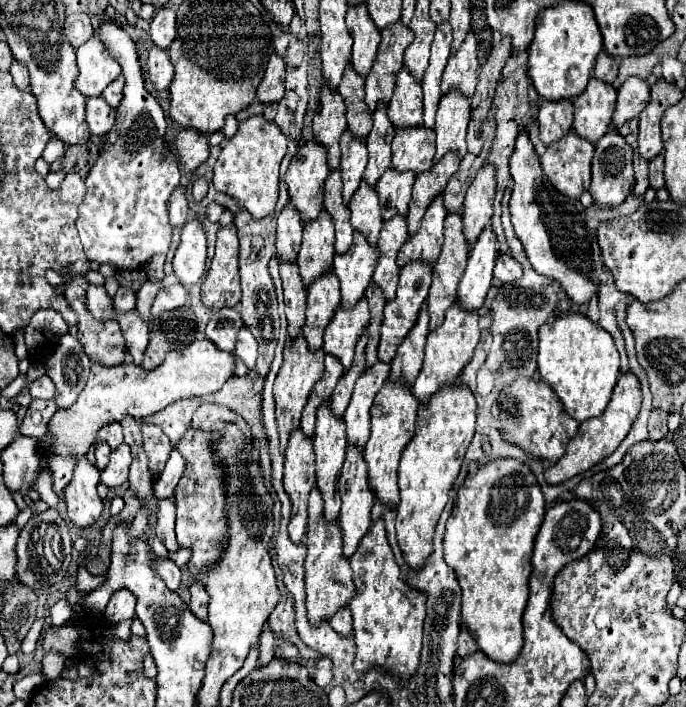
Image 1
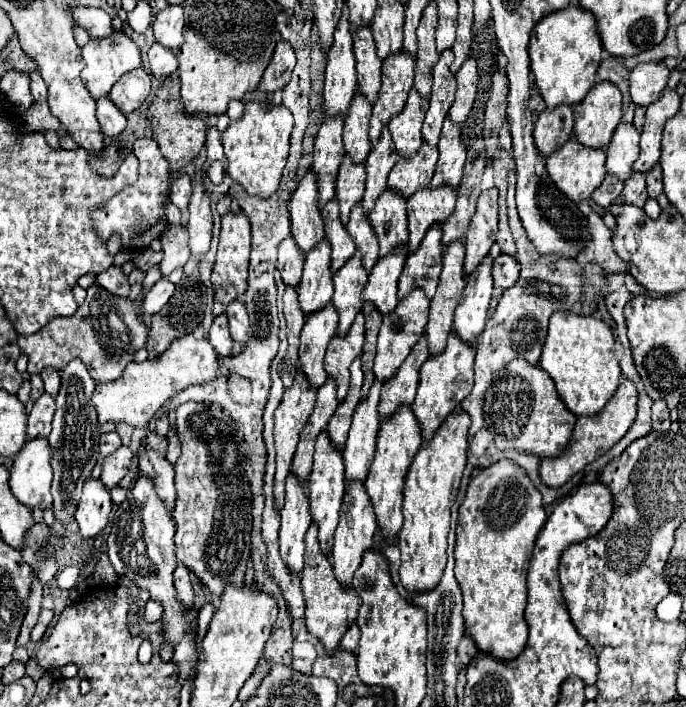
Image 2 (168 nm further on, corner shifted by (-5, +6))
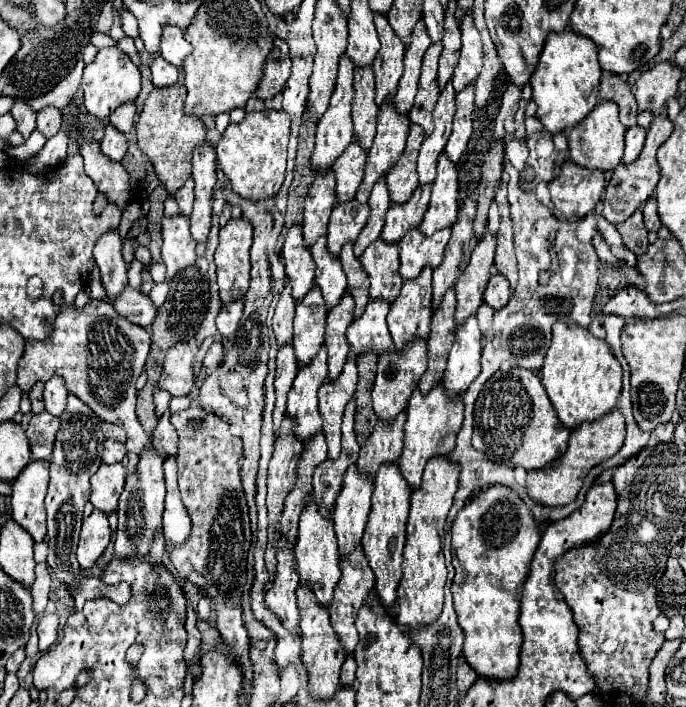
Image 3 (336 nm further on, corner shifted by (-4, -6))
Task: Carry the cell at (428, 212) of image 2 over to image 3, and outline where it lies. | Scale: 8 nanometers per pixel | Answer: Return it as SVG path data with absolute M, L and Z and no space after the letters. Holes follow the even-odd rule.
M419 226L411 228L399 244L401 252L401 276L403 280L417 278L423 266L437 266L443 260L443 250L449 242L451 228L437 230L433 236L425 236Z

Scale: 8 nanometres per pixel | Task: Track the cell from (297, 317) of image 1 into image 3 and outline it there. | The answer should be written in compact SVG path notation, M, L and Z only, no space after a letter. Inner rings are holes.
M285 344L285 346L281 346L281 350L277 354L277 376L275 376L277 404L275 404L275 410L273 410L275 432L279 432L277 428L281 426L285 406L287 406L287 394L291 390L295 374L297 374L297 358L295 358L295 352L293 352L293 344Z

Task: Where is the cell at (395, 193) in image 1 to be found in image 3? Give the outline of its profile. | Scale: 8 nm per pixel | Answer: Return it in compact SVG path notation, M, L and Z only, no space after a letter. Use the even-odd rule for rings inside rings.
M381 236L367 246L361 264L371 280L371 296L393 302L401 292L403 278L399 274L399 244L385 242Z

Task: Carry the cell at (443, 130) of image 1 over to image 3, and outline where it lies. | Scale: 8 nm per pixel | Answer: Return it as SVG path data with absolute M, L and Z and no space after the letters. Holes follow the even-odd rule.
M443 152L439 156L439 164L437 164L437 178L433 182L431 202L425 212L423 222L419 226L423 234L433 234L435 230L453 226L453 220L457 218L457 208L459 208L457 194L459 194L457 168Z

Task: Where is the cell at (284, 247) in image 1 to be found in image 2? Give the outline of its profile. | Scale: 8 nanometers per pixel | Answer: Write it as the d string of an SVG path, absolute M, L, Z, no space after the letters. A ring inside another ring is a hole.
M288 236L278 248L278 270L280 270L282 282L286 286L298 288L298 282L302 276L302 266L304 266L304 254L298 250L294 238Z

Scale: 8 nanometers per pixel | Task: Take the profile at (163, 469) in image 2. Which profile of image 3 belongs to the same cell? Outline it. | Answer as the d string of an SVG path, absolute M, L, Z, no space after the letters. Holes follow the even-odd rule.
M91 298L83 308L61 308L51 336L25 342L25 352L17 370L17 386L23 392L29 392L35 382L47 382L51 376L61 376L67 390L81 396L103 422L115 422L127 432L125 448L139 456L153 446L135 414L135 382L149 356L149 346L151 336L145 328L125 320L109 300Z

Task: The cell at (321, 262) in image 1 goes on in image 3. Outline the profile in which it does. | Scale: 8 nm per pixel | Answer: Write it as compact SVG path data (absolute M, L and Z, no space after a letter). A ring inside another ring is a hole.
M313 286L301 302L297 302L295 314L295 336L293 346L297 352L297 364L307 364L319 350L325 340L327 324L327 306L321 296L321 290Z

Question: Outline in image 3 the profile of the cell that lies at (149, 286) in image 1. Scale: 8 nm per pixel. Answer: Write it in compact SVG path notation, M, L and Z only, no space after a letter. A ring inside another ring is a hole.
M175 216L163 218L163 262L167 266L167 278L175 278L179 272L195 264L195 246L189 232L189 218Z

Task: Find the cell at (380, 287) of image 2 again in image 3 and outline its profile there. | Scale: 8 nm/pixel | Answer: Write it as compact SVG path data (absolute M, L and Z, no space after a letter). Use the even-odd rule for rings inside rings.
M371 298L363 316L355 318L353 324L347 328L347 340L351 346L349 354L363 354L375 350L383 354L393 348L391 334L387 328L387 312L391 302L385 298Z

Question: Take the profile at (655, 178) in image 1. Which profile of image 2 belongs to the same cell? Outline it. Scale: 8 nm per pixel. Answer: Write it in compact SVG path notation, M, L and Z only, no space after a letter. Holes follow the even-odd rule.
M658 164L648 172L646 188L648 188L648 198L658 198L662 194L662 168Z

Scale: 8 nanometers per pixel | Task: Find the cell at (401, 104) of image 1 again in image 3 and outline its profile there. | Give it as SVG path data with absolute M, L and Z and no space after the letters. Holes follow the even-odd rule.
M411 124L405 150L403 150L401 158L393 164L389 174L385 176L389 194L391 194L391 202L405 202L413 194L413 190L419 186L417 152L419 152L423 138L425 138L425 130L419 124Z

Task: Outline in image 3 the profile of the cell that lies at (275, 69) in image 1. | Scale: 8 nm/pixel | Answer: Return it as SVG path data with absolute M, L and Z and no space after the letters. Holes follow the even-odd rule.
M275 38L275 46L265 62L265 72L263 72L261 84L257 88L257 96L261 100L267 100L267 98L273 98L275 94L279 94L285 86L285 80L289 80L289 74L291 74L289 48L281 38Z

